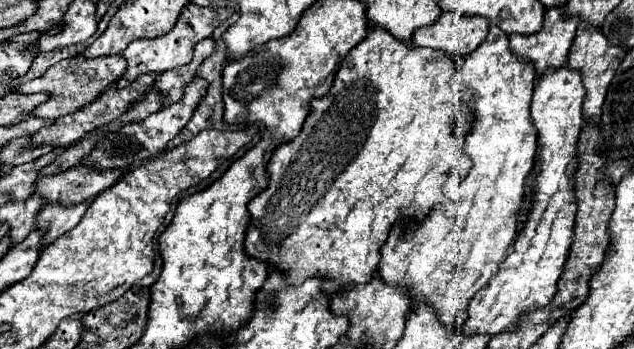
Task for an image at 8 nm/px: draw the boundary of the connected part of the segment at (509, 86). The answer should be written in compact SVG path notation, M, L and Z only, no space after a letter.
M491 20L491 28L489 28L487 38L485 38L483 44L481 44L475 52L471 52L471 54L467 56L467 60L463 62L461 78L463 78L461 84L455 84L455 88L459 90L461 98L475 110L475 122L473 122L473 126L471 126L471 132L463 138L463 152L471 156L473 168L471 168L471 172L469 172L467 178L459 178L457 174L449 178L449 182L447 182L447 186L445 186L445 198L447 198L445 204L437 204L437 206L431 210L429 218L425 218L425 222L405 222L403 228L395 228L395 226L393 226L393 230L391 230L391 234L389 234L389 240L385 242L385 246L383 246L383 250L381 250L381 262L379 262L379 270L377 270L379 278L381 278L387 286L405 288L405 290L409 292L409 298L413 300L411 310L415 308L417 302L425 302L425 304L429 304L431 308L435 308L439 320L443 322L443 326L447 326L447 330L455 330L455 326L453 326L455 316L457 316L461 310L467 310L469 300L471 300L481 288L485 288L485 286L489 284L491 274L495 276L497 270L499 270L499 262L503 262L505 256L509 254L511 242L513 242L513 238L515 238L515 212L517 212L519 206L523 204L525 180L527 180L527 174L529 174L531 168L533 168L535 152L537 152L537 130L535 130L535 126L533 126L533 122L531 122L531 94L533 94L533 86L535 86L537 74L535 74L535 68L533 68L533 64L531 64L529 58L525 58L525 56L517 56L517 58L515 58L515 54L513 54L511 48L509 48L509 36L499 28L497 20Z

